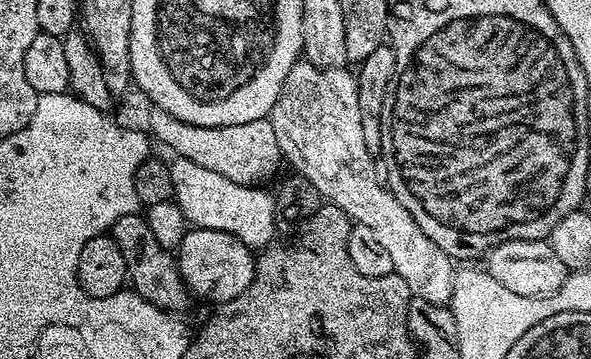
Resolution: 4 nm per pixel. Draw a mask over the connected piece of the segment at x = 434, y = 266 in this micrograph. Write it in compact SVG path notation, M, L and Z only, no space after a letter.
M306 61L289 69L289 77L285 77L285 85L269 116L273 133L277 133L279 154L319 190L326 202L337 205L355 223L373 229L377 241L381 241L393 260L394 274L407 282L414 298L450 304L453 261L421 233L421 225L409 217L409 209L397 201L381 178L376 160L371 160L367 135L363 132L364 104L359 97L359 81L347 70L346 66L318 67Z

